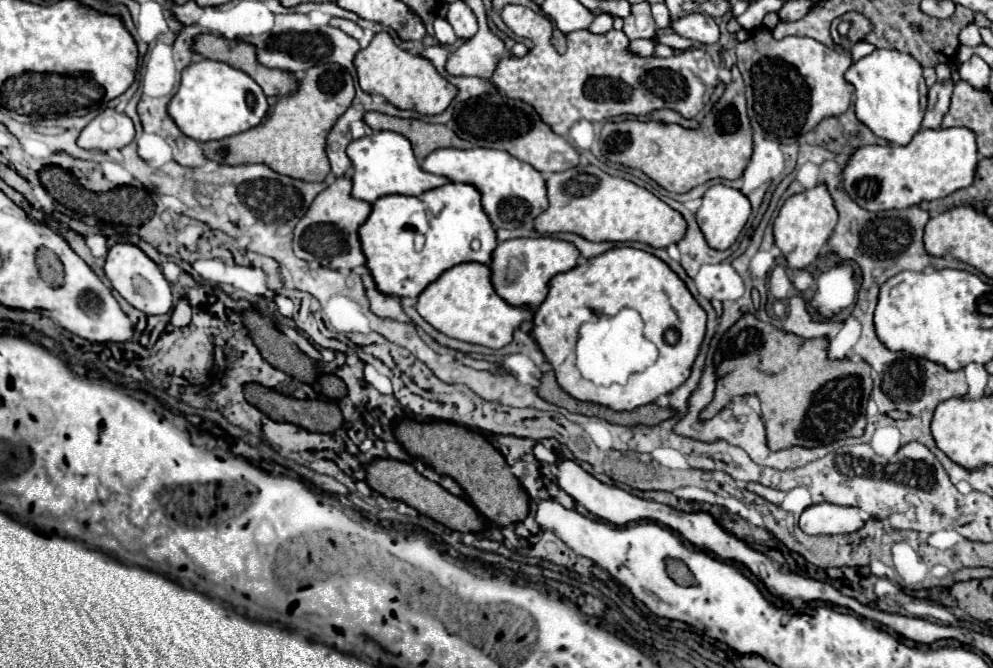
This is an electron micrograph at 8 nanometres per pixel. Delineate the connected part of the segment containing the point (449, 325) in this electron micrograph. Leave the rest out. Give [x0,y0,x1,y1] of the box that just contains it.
[416,263,532,349]

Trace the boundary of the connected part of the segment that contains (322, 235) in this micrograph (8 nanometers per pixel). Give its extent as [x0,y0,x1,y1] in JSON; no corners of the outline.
[292,177,372,269]

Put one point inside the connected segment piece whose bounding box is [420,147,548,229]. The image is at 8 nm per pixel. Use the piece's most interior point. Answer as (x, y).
(513, 194)

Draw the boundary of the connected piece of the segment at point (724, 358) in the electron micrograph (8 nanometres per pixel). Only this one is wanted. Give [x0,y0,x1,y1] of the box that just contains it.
[700,315,872,451]

